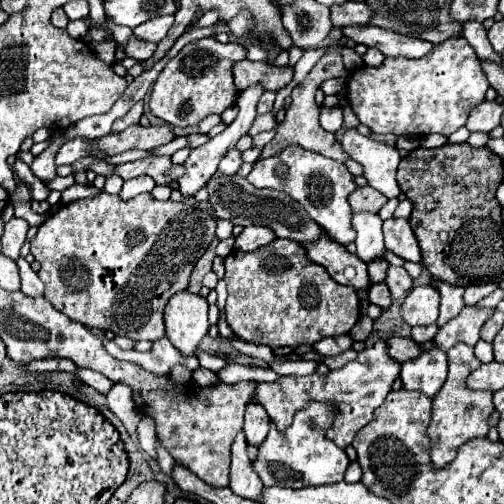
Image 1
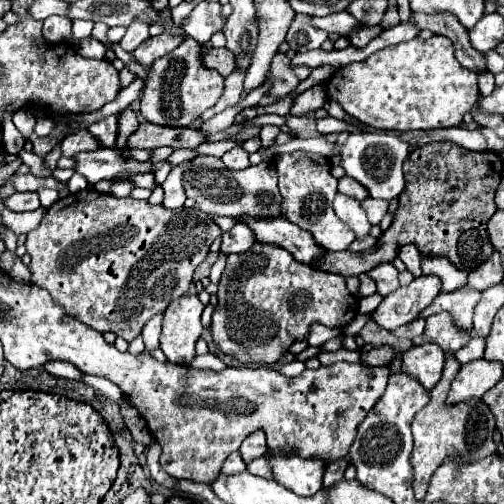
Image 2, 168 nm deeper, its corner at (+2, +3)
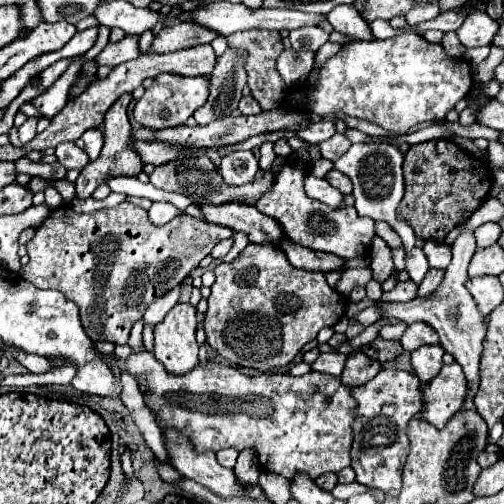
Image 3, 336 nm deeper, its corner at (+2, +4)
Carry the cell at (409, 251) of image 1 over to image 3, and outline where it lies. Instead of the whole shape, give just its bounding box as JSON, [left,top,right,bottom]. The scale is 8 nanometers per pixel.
[405,246,429,284]

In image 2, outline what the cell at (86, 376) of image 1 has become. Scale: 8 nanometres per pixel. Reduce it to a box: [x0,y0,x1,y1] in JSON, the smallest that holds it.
[45,361,83,379]

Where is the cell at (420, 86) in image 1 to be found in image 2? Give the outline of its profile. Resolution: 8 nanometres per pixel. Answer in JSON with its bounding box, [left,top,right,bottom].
[325,35,479,131]

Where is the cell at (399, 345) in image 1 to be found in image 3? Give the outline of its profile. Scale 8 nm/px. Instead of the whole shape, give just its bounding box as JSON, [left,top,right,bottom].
[341,352,381,386]

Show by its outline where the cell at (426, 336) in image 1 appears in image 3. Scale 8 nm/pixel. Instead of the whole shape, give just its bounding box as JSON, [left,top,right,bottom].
[379,322,407,340]

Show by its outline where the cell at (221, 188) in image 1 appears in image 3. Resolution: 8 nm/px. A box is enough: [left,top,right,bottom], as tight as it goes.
[149,156,273,206]

